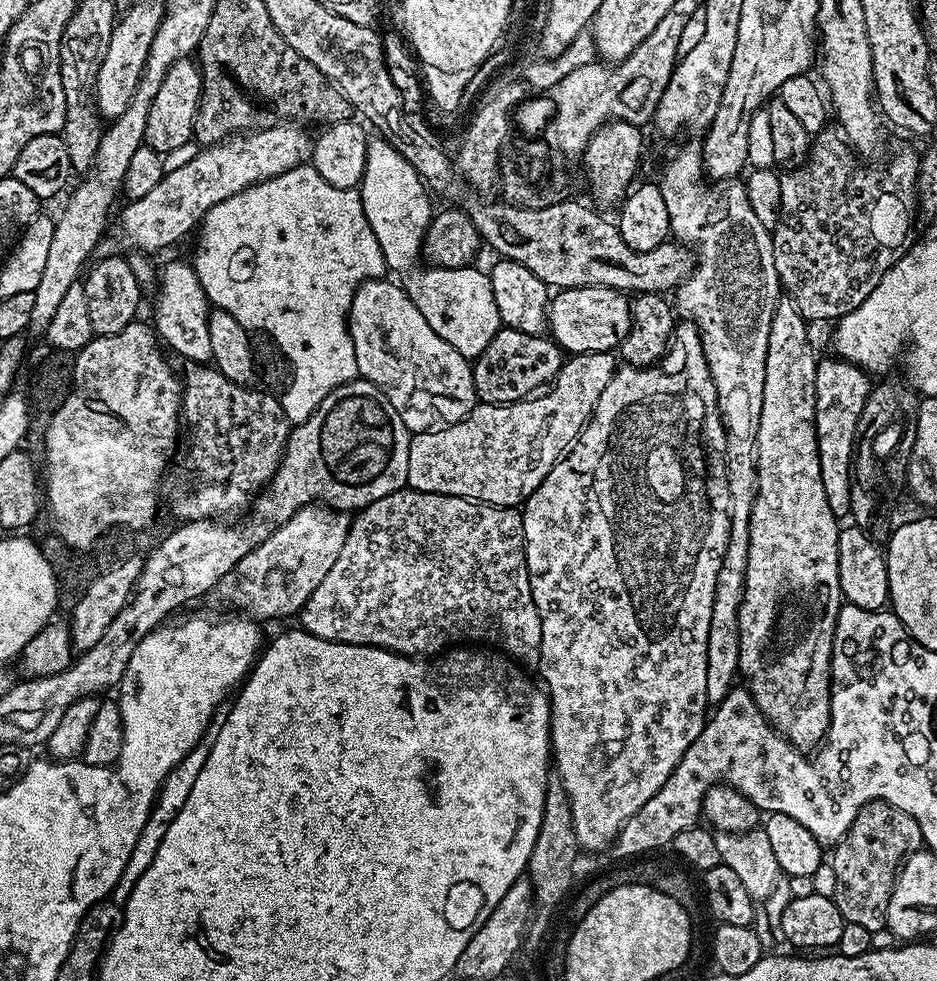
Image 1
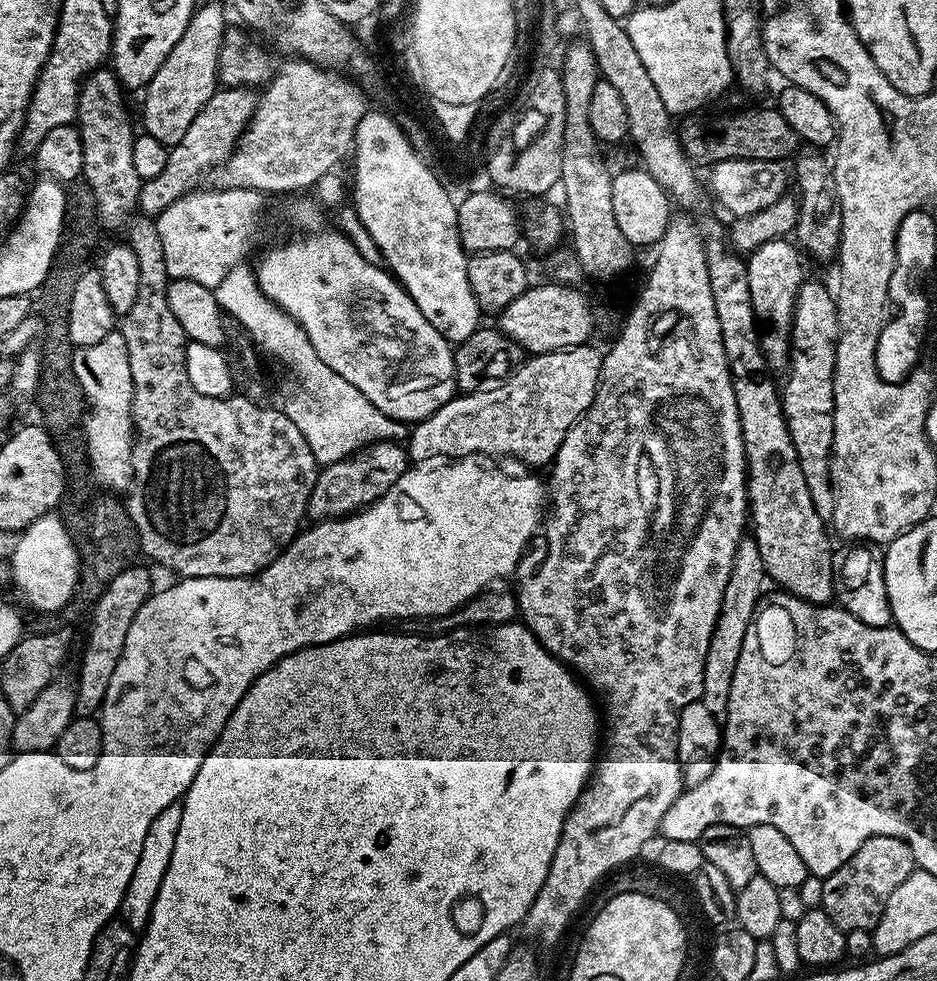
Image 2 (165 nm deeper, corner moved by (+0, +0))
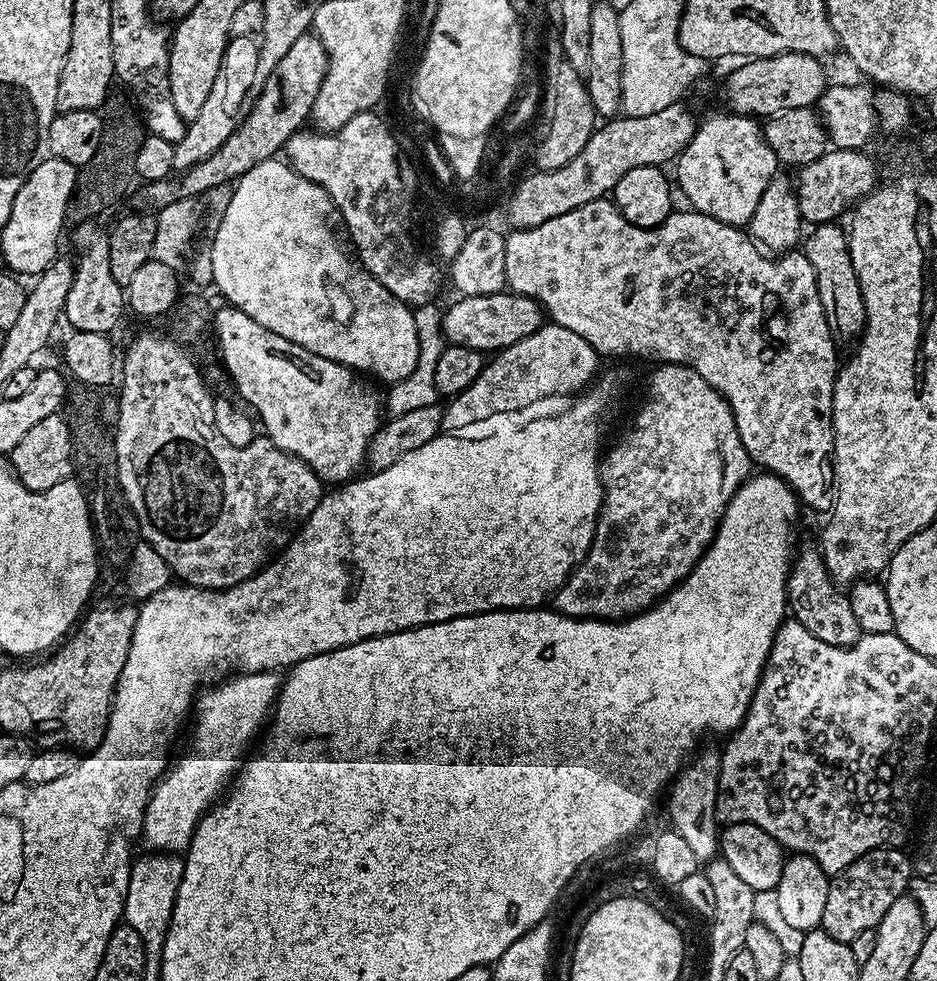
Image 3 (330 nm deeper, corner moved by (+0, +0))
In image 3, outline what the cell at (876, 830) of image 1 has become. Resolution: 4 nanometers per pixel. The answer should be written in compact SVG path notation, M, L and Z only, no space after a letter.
M900 846L875 848L829 879L826 907L822 910L820 923L823 932L830 934L830 938L838 938L838 942L850 944L862 930L877 928L882 922L882 914L909 891L914 879L914 860L912 864L904 850Z

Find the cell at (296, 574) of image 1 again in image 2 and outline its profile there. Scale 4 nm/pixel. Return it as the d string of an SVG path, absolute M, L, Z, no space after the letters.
M379 440L376 444L369 444L368 447L361 448L359 452L347 456L339 464L330 464L317 471L314 490L310 494L307 515L313 521L319 522L359 512L361 508L374 503L378 498L382 498L382 494L386 494L386 490L390 490L390 486L394 486L394 482L398 482L398 478L402 478L402 474L407 472L409 467L410 457L407 447L403 443L395 440Z

